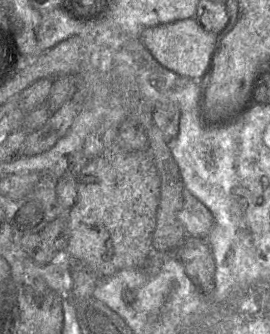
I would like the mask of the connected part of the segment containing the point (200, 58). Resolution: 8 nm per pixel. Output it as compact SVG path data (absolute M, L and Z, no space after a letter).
M191 18L146 28L139 39L160 65L200 83L216 55L218 35L206 31L196 19Z

